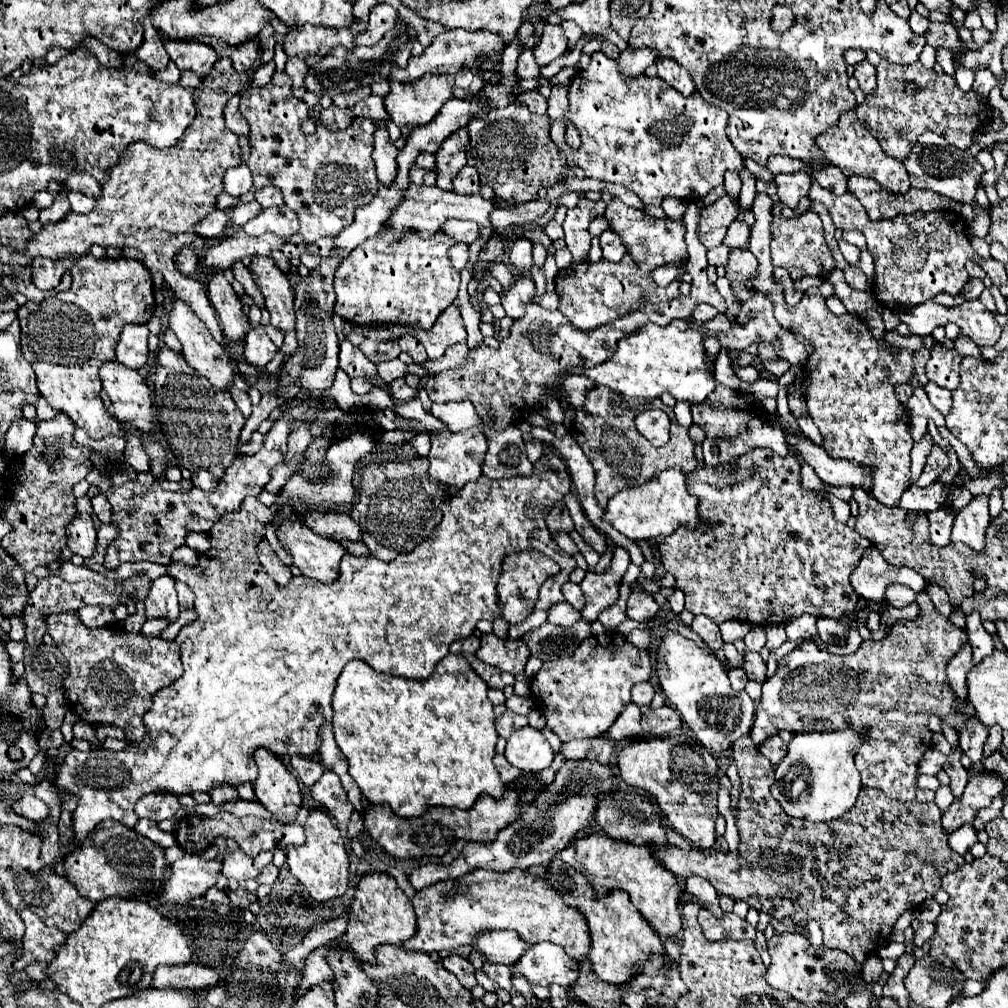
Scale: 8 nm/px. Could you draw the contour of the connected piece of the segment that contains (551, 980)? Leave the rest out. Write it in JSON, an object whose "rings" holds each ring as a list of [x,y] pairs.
{"rings":[[[539,942],[529,946],[527,952],[511,966],[511,976],[513,974],[521,974],[533,986],[559,984],[569,988],[579,976],[579,966],[561,946]]]}

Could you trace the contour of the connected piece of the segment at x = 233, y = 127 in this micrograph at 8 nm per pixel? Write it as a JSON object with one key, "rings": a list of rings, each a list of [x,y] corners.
{"rings":[[[237,94],[235,98],[231,98],[231,100],[225,104],[225,108],[223,108],[223,110],[225,110],[225,124],[227,124],[227,128],[229,128],[231,132],[235,132],[237,136],[249,136],[249,126],[247,126],[247,122],[241,118],[237,106],[239,106],[239,94]]]}

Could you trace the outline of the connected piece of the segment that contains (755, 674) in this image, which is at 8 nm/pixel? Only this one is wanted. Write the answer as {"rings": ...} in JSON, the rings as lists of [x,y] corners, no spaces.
{"rings":[[[747,654],[747,662],[745,662],[743,670],[747,672],[747,678],[749,678],[749,680],[755,680],[755,682],[759,682],[759,684],[763,684],[763,680],[767,678],[767,676],[765,676],[767,664],[765,664],[765,660],[763,660],[759,654]]]}

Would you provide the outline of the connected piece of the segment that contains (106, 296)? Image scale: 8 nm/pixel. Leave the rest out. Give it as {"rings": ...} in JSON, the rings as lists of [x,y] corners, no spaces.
{"rings":[[[89,253],[87,256],[69,257],[69,260],[73,262],[73,268],[69,270],[72,275],[71,290],[57,292],[41,302],[27,302],[25,306],[19,306],[17,316],[21,322],[21,350],[35,370],[41,396],[49,402],[51,408],[67,414],[71,422],[77,428],[83,428],[91,438],[125,436],[121,424],[103,406],[99,368],[103,366],[103,362],[115,360],[115,346],[127,322],[149,322],[149,318],[153,316],[153,280],[149,270],[139,260],[131,258],[97,260]]]}

